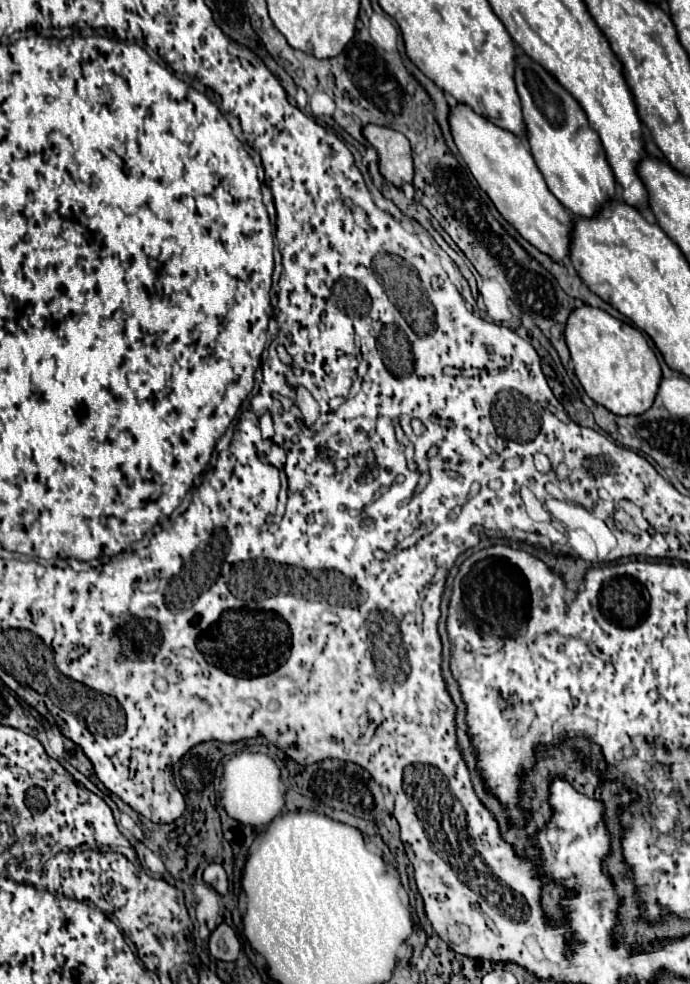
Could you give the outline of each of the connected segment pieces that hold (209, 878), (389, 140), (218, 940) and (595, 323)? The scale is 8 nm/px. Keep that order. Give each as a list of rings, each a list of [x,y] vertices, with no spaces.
[[[217,863],[207,865],[205,871],[203,871],[203,879],[205,879],[205,883],[211,885],[217,893],[221,893],[221,895],[227,893],[227,873],[225,873],[225,869],[223,869],[221,865],[217,865]]]
[[[369,123],[363,127],[363,137],[377,149],[379,171],[389,183],[393,183],[395,187],[411,183],[413,159],[409,141],[403,133]]]
[[[219,925],[209,939],[209,951],[215,959],[221,961],[235,961],[239,951],[241,951],[241,943],[235,935],[235,931],[229,925]]]
[[[583,305],[569,315],[565,339],[575,363],[575,375],[595,403],[623,417],[651,409],[661,385],[661,367],[639,329],[601,309]]]

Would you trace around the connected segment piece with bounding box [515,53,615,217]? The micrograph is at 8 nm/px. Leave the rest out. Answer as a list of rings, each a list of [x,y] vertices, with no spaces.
[[[525,53],[517,55],[515,83],[517,83],[517,91],[521,95],[523,117],[527,123],[527,141],[529,141],[531,153],[535,157],[535,163],[545,177],[549,191],[575,217],[593,217],[593,213],[597,213],[597,209],[601,209],[601,205],[607,205],[615,197],[615,177],[613,177],[613,171],[605,159],[599,135],[589,127],[587,117],[585,117],[583,109],[579,107],[579,103],[541,65],[537,65]]]

